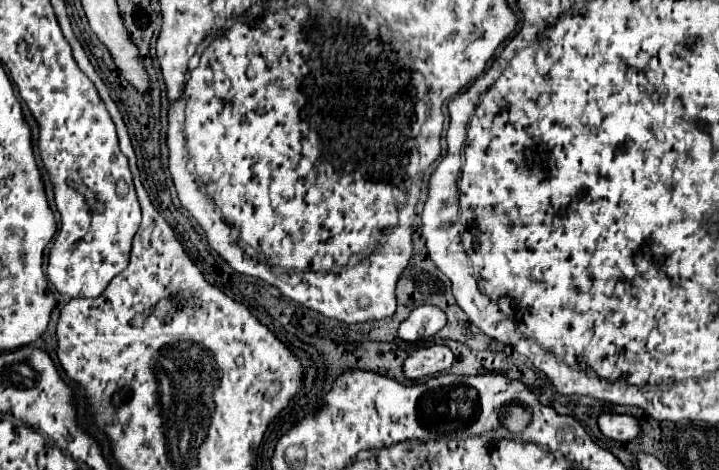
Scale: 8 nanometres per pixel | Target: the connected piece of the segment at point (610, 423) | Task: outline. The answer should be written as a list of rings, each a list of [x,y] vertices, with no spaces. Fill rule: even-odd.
[[[601,414],[599,430],[617,442],[631,442],[641,434],[641,420],[631,414]]]

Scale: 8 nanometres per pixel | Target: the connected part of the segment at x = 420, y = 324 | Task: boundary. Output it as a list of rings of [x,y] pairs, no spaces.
[[[419,306],[411,312],[411,316],[399,326],[399,336],[405,342],[415,342],[425,336],[437,334],[447,322],[447,316],[437,306]]]

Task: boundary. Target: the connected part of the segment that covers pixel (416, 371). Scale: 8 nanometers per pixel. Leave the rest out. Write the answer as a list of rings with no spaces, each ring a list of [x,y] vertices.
[[[429,346],[415,350],[403,362],[403,374],[409,380],[421,380],[431,374],[449,370],[453,364],[453,352],[447,346]]]

